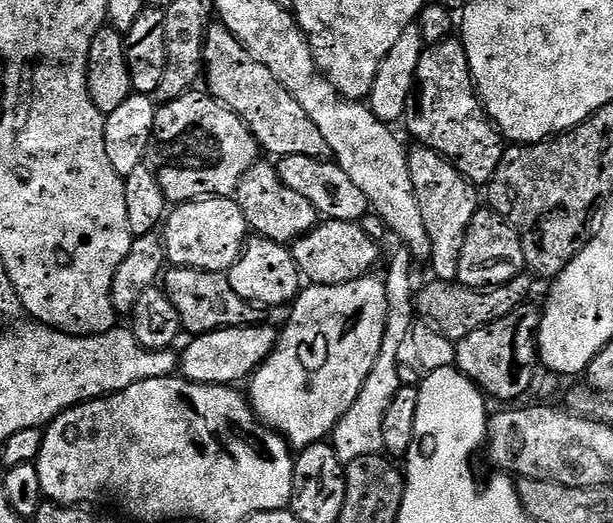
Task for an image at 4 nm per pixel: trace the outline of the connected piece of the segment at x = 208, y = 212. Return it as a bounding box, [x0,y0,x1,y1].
[161,198,249,273]

